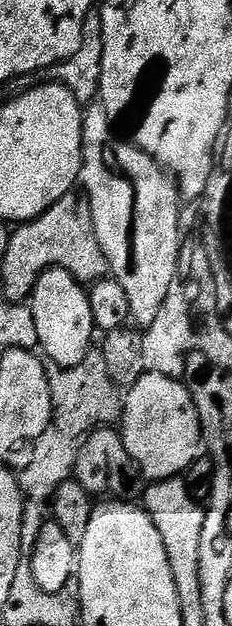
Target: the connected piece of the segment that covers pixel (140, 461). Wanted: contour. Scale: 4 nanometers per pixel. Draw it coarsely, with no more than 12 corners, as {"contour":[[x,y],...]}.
{"contour":[[143,373],[120,434],[150,481],[181,476],[202,427],[185,383]]}

